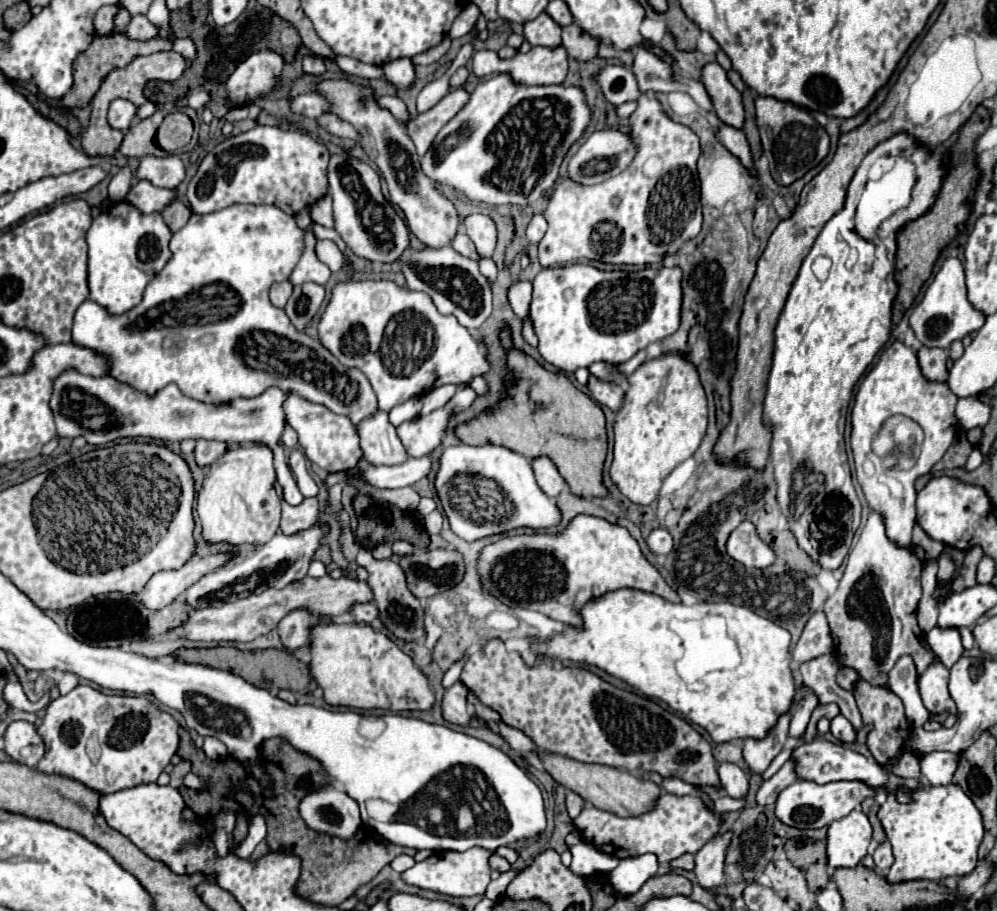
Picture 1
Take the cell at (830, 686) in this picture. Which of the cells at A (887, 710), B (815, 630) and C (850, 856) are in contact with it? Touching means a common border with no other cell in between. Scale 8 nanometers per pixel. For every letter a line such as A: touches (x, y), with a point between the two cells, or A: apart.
A: touches (857, 708)
B: touches (813, 658)
C: apart

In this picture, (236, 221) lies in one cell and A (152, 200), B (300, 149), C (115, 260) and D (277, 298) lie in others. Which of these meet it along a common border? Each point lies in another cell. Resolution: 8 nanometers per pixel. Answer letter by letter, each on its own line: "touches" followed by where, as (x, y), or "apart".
A: apart
B: touches (246, 203)
C: touches (143, 291)
D: touches (268, 293)

